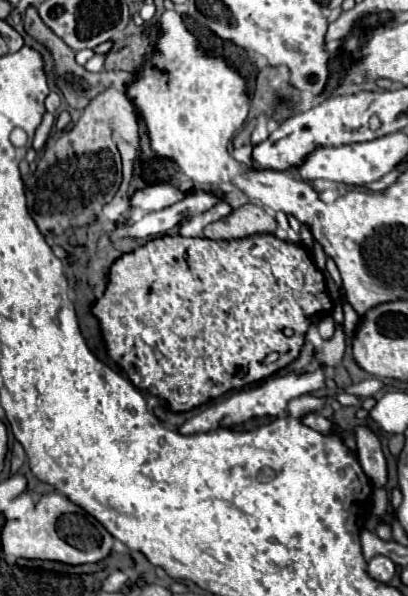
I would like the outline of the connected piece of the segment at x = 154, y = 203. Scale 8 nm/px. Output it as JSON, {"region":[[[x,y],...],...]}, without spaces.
{"region":[[[152,185],[142,191],[136,191],[136,195],[130,199],[130,205],[144,211],[162,211],[164,207],[170,207],[178,201],[182,201],[188,193],[180,191],[176,185]]]}

